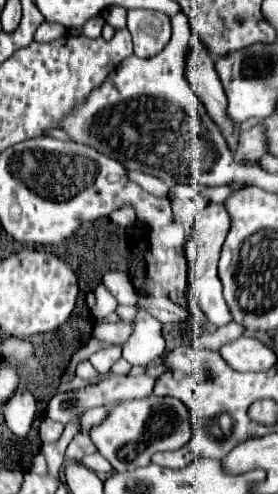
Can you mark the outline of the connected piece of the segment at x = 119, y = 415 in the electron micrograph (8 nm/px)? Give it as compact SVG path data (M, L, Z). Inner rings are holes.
M140 398L128 400L112 408L110 416L90 430L90 438L96 444L98 452L118 470L128 472L132 468L148 466L152 454L164 450L178 450L182 448L192 434L190 412L184 408L180 400L174 398Z

